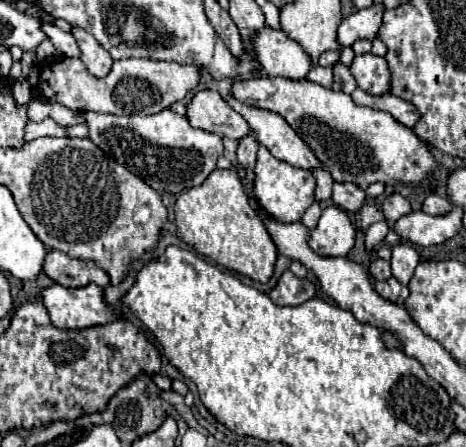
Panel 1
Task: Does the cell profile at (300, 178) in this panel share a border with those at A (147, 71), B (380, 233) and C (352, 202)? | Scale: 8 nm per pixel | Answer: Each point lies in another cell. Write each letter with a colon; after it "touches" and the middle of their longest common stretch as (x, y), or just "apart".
A: apart
B: apart
C: apart

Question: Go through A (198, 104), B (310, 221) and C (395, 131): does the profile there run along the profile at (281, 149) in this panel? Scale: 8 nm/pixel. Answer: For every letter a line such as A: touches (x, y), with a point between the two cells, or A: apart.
A: touches (238, 113)
B: apart
C: touches (285, 121)

